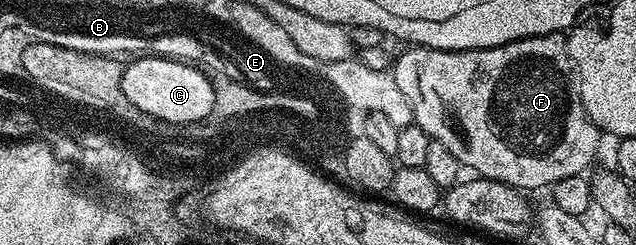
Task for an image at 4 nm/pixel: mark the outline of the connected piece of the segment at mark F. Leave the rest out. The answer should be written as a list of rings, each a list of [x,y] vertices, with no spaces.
[[[556,33],[544,34],[538,38],[524,38],[518,42],[503,44],[486,50],[433,50],[429,46],[413,46],[412,48],[405,48],[401,55],[399,53],[396,55],[391,73],[395,84],[399,84],[399,92],[403,92],[407,104],[411,104],[415,125],[421,128],[423,132],[430,136],[436,135],[437,114],[457,122],[457,139],[452,139],[451,145],[453,154],[461,161],[462,167],[469,169],[470,166],[473,169],[470,171],[474,175],[490,178],[505,186],[513,186],[522,192],[530,192],[529,190],[541,190],[544,186],[545,189],[551,188],[559,180],[567,180],[567,176],[585,174],[588,171],[588,166],[593,162],[593,157],[597,154],[597,149],[601,146],[602,131],[598,130],[597,125],[587,116],[587,112],[581,103],[581,96],[577,93],[574,79],[567,69],[569,65],[569,47],[566,39],[560,33]]]

